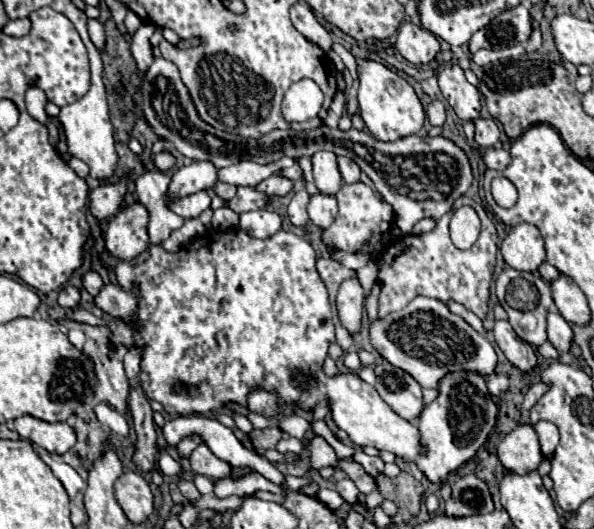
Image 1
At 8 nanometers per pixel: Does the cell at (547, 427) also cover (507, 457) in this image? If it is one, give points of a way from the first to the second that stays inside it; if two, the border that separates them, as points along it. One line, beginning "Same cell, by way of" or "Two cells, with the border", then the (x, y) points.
Two cells, with the border (533, 425), (534, 430), (536, 430), (536, 434), (538, 434), (538, 440), (544, 458)

